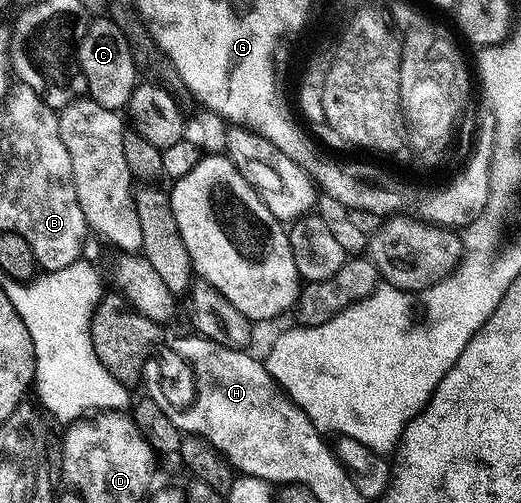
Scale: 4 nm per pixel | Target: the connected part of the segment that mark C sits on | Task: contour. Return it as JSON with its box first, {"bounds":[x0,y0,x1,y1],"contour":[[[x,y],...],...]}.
{"bounds":[79,16,137,111],"contour":[[[102,16],[88,24],[85,35],[79,41],[79,66],[87,80],[90,100],[101,103],[101,107],[106,109],[123,111],[137,84],[137,66],[121,27],[117,27],[110,16]]]}

